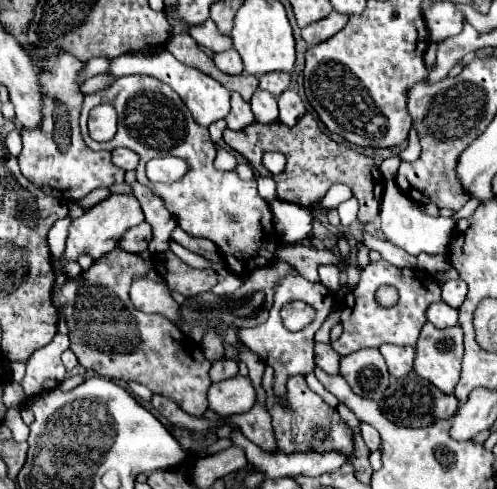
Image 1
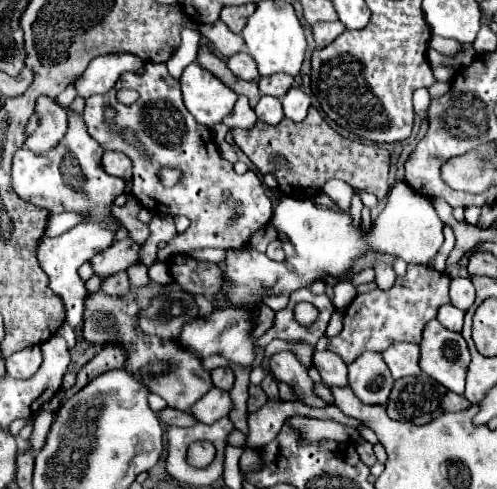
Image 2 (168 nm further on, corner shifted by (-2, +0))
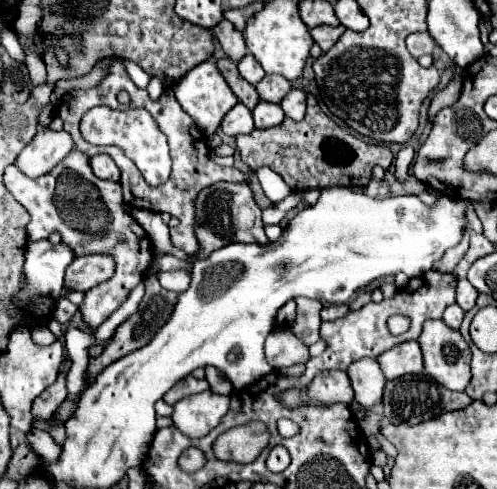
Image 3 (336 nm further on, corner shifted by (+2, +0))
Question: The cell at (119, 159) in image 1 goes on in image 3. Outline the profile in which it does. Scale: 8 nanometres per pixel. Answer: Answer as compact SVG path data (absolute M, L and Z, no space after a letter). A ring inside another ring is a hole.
M98 154L98 156L90 158L90 168L98 178L120 182L120 170L108 154Z

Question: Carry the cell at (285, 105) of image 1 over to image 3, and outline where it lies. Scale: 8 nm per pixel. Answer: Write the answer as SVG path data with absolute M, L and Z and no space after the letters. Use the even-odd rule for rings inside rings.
M292 88L290 94L286 94L286 98L280 104L286 112L288 118L292 120L302 120L304 112L306 112L306 92L300 88Z

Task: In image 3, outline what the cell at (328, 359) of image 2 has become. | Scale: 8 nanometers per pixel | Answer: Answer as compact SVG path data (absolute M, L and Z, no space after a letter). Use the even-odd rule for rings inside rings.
M326 370L318 374L304 390L286 390L280 394L280 400L286 408L302 408L302 406L332 406L346 404L350 406L354 400L354 390L346 372L342 370Z

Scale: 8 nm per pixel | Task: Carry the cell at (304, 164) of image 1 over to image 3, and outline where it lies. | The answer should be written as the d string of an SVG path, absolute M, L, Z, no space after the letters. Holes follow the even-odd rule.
M308 94L308 110L304 120L294 122L286 118L274 128L252 130L246 136L236 136L236 148L240 150L242 160L252 170L270 166L294 192L340 184L346 188L364 188L370 182L372 168L376 164L388 168L394 158L388 146L372 142L348 127L338 126L330 116L320 110L318 100L312 94Z

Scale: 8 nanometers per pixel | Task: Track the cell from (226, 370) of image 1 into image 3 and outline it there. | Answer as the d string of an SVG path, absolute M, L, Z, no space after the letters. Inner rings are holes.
M206 366L206 380L210 382L210 390L214 394L222 394L222 396L228 396L232 394L232 384L226 376L222 376L214 366Z

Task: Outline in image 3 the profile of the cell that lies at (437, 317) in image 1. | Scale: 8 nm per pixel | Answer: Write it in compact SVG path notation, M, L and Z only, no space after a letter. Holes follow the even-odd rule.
M458 304L448 306L448 308L446 308L446 312L444 312L444 316L442 316L442 320L444 320L450 328L454 328L454 330L458 330L458 328L460 328L462 318L464 318L464 310L462 310Z

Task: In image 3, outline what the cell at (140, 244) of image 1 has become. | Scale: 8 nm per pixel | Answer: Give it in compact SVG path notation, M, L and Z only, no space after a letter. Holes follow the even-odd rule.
M92 254L92 256L80 256L74 258L74 262L66 268L64 286L70 290L86 292L104 280L110 280L110 274L114 274L114 260Z

